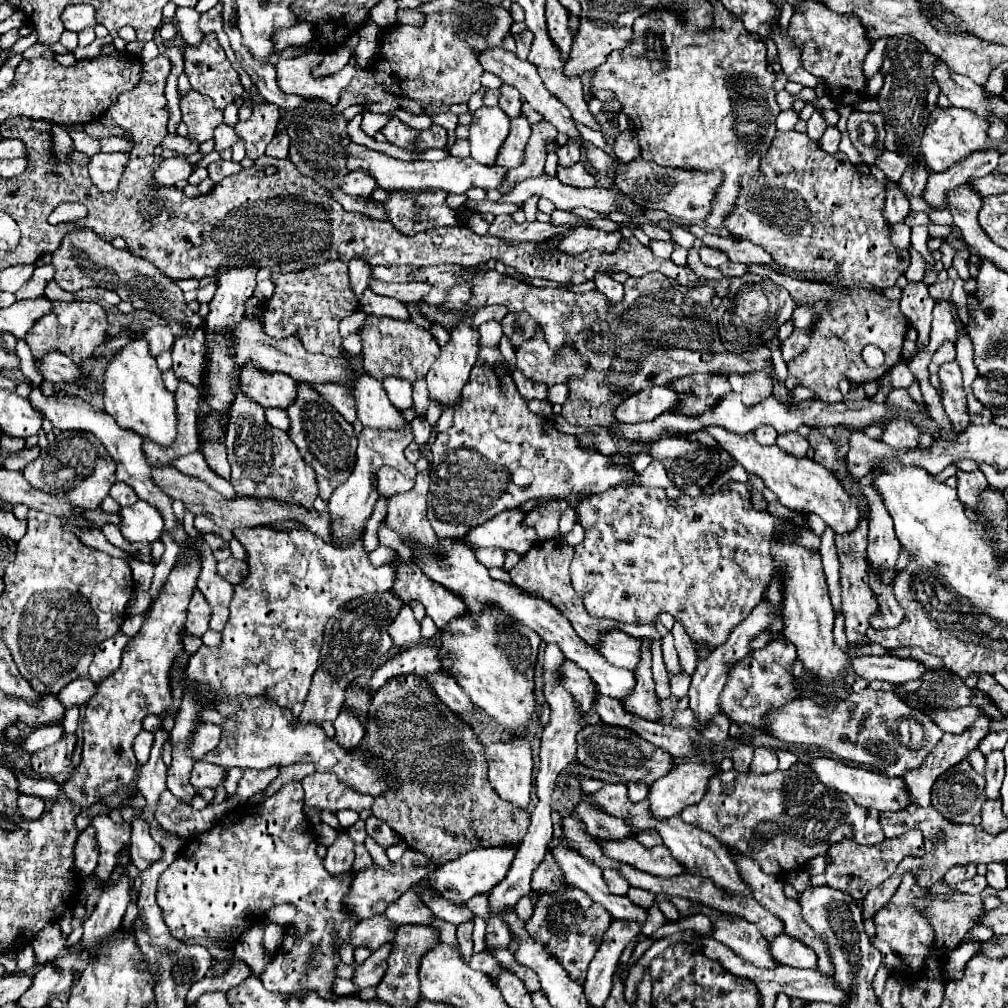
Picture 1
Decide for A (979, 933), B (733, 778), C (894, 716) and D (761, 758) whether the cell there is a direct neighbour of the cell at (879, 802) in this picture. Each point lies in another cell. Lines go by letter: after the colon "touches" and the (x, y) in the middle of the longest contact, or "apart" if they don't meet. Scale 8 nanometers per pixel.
A: apart
B: touches (840, 791)
C: touches (890, 776)
D: apart

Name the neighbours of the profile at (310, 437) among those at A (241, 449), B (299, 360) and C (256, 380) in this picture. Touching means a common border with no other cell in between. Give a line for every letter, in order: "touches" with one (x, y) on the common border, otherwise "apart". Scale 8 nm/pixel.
A: touches (305, 461)
B: touches (305, 382)
C: touches (294, 398)

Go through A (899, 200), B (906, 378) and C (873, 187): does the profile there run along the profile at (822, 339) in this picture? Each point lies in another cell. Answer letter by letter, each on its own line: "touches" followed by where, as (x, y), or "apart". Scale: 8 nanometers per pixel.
A: apart
B: touches (893, 366)
C: touches (859, 285)

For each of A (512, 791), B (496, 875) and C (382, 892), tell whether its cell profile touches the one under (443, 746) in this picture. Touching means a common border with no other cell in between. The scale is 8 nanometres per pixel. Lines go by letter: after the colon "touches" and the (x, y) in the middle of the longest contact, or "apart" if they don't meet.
A: touches (493, 787)
B: touches (476, 849)
C: touches (424, 855)

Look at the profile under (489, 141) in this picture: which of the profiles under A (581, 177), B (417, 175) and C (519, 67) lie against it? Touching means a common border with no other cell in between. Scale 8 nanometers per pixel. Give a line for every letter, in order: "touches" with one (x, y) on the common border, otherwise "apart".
A: apart
B: touches (480, 162)
C: apart

